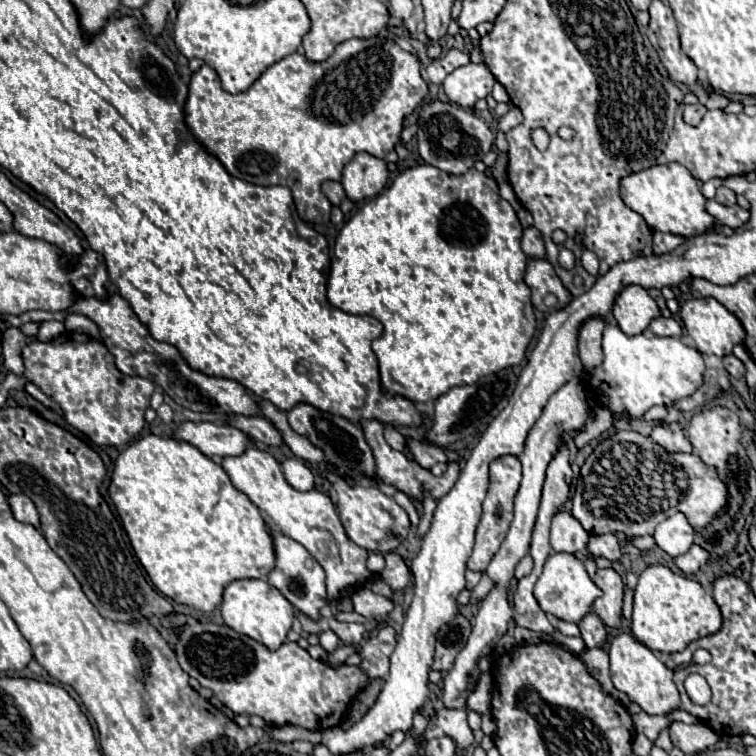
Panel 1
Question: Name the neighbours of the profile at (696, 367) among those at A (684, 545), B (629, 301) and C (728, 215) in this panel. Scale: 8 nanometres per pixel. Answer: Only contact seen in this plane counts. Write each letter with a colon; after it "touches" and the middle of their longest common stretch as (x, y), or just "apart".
A: apart
B: touches (625, 332)
C: apart

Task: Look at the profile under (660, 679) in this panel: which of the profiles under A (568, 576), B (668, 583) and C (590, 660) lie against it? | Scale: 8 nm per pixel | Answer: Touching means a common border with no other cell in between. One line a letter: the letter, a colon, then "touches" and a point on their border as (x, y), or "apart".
A: apart
B: touches (643, 644)
C: touches (612, 681)

